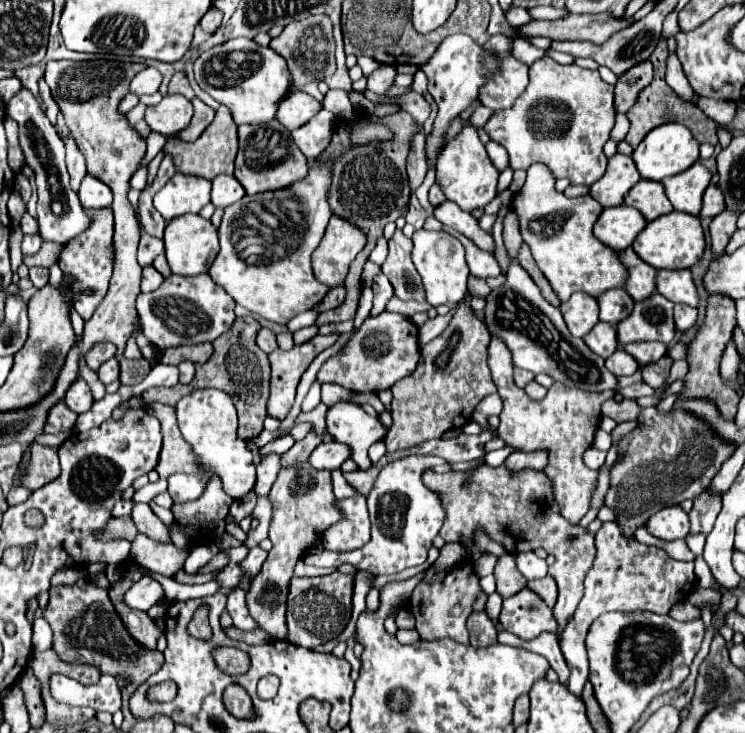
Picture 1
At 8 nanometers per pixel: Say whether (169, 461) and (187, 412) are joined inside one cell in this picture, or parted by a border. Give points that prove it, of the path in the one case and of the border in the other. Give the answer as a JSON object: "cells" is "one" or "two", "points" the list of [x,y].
{"cells":"two","points":[[168,480],[168,476],[174,474],[193,474],[198,470],[196,455],[192,452],[191,445],[182,438],[175,406]]}

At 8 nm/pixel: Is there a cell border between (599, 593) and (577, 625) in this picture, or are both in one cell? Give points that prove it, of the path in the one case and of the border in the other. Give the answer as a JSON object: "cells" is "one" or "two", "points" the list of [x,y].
{"cells":"one","points":[[584,608]]}

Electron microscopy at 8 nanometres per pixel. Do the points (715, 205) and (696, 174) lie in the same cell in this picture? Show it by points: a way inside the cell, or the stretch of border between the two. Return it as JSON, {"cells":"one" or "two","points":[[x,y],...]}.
{"cells":"two","points":[[698,216],[702,209],[703,193],[705,192],[705,189],[707,189],[709,183],[711,182],[712,174]]}

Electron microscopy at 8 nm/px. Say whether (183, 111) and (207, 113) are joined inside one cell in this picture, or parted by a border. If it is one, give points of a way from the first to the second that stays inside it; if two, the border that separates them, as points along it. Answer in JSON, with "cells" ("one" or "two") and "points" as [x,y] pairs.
{"cells":"two","points":[[176,136],[181,131],[183,131],[183,129],[185,129],[187,125],[189,125],[191,119],[193,118],[194,107],[192,102]]}

